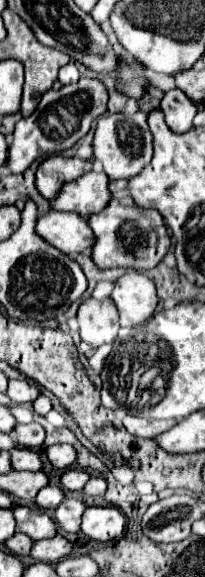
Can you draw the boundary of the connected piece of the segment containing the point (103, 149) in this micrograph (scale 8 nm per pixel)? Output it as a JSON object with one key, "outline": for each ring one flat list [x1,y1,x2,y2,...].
{"outline":[[118,112,112,116,104,116,98,120,94,132,94,158,100,160,104,172,112,178,132,178,142,172,142,168,152,160,152,134,146,124,144,112]]}

